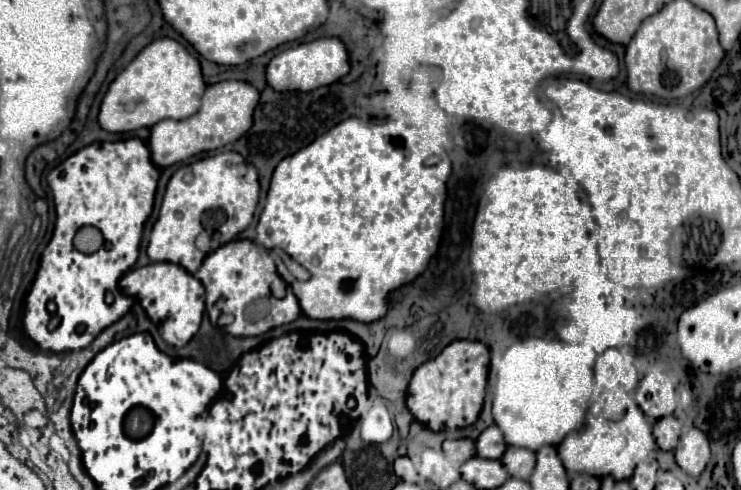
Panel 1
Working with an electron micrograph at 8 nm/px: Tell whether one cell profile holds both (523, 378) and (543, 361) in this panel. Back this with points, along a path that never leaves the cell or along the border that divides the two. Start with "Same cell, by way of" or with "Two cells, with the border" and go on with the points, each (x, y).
Same cell, by way of (533, 367)

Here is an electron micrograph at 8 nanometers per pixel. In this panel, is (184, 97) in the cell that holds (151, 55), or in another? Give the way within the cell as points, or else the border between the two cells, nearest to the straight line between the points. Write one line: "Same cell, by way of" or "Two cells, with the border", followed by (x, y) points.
Same cell, by way of (160, 65), (172, 87)

